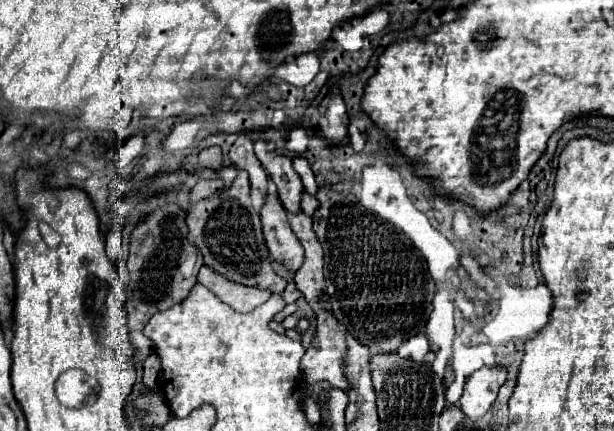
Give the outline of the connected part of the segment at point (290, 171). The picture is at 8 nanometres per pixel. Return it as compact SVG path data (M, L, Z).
M256 140L254 142L254 152L258 156L258 160L262 162L262 166L266 168L266 172L272 176L274 184L276 184L276 192L284 204L286 210L296 212L300 210L300 196L302 196L302 182L300 176L296 174L292 160L288 156L270 152L266 140Z

